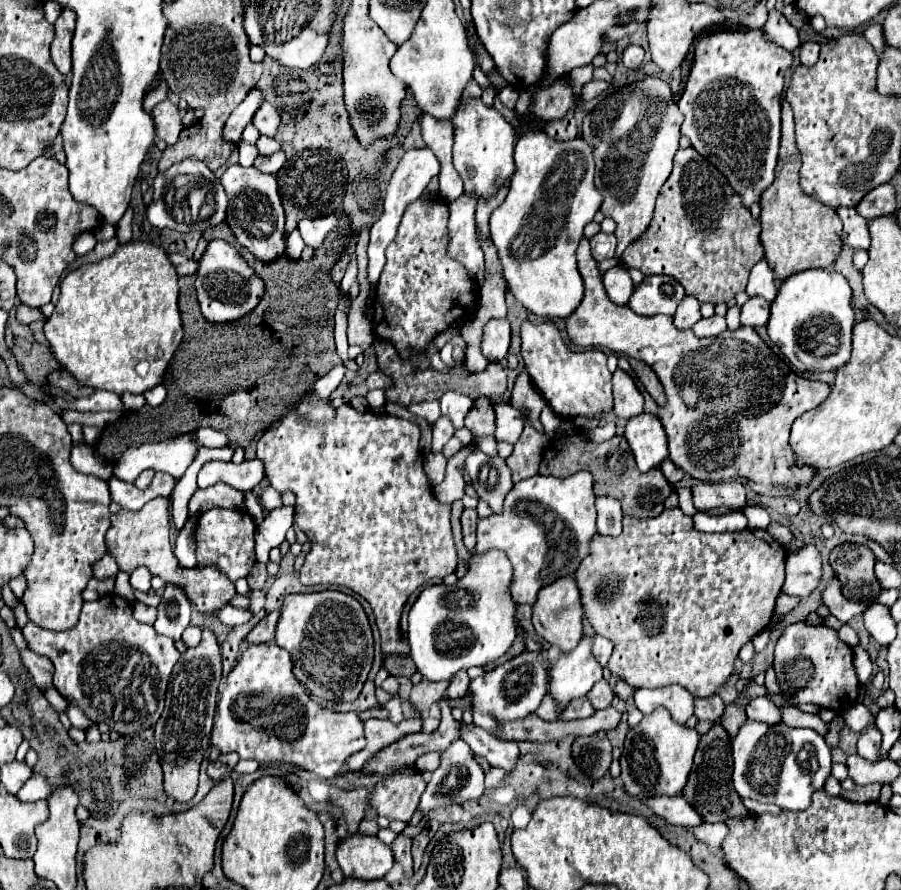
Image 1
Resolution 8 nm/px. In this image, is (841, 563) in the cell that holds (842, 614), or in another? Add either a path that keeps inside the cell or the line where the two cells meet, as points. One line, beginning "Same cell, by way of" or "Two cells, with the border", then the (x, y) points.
Two cells, with the border (835, 574), (838, 576), (838, 579), (840, 580), (842, 593), (844, 594), (844, 597), (846, 597), (846, 599), (858, 603), (867, 604), (867, 606)

